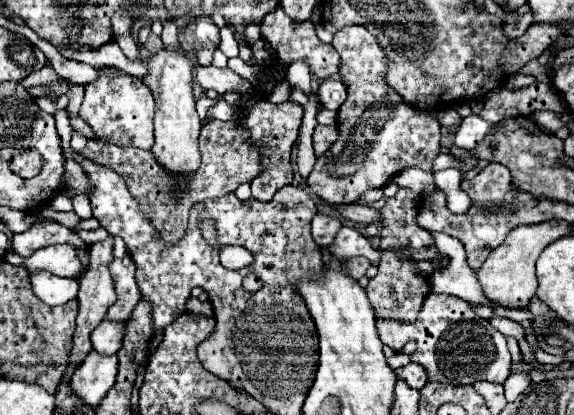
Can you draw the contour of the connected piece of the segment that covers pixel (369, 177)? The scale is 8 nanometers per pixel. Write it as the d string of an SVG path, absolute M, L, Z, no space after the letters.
M346 26L338 34L334 34L332 46L342 58L340 76L344 78L344 84L348 86L348 98L338 110L338 140L330 146L330 150L316 160L316 166L308 178L308 186L316 196L324 196L330 204L352 204L358 202L358 198L370 190L370 188L382 188L386 186L394 174L398 174L404 168L420 166L424 172L432 172L432 162L440 152L440 122L410 106L404 102L386 82L386 56L380 48L378 40L364 28L364 26Z

